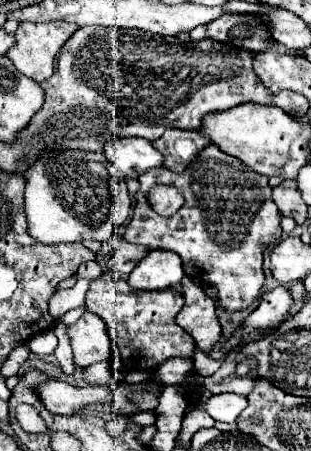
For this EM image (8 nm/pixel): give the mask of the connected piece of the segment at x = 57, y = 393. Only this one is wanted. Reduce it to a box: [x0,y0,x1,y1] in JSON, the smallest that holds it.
[40,380,118,414]

